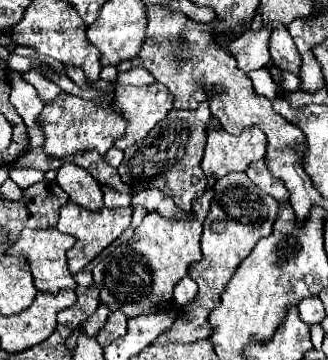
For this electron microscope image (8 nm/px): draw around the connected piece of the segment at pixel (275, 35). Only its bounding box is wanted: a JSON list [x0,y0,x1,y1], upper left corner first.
[269,23,299,73]

